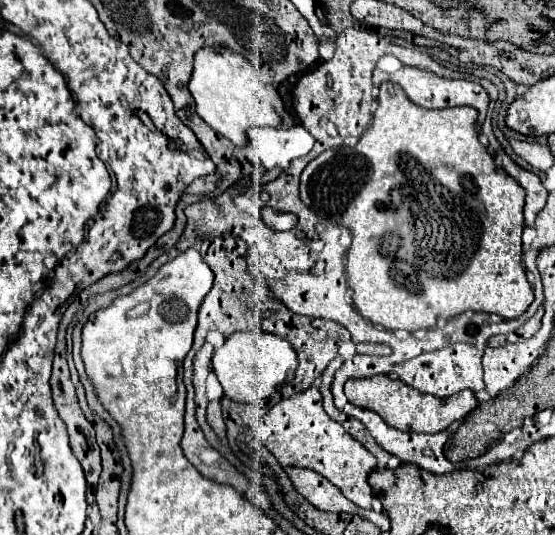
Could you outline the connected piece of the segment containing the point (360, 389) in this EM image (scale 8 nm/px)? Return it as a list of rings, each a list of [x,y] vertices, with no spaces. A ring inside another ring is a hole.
[[[375,375],[369,379],[349,379],[345,383],[345,395],[353,405],[379,413],[381,419],[389,427],[395,427],[401,431],[415,431],[415,433],[445,431],[455,421],[463,419],[467,413],[471,413],[477,407],[477,399],[475,399],[473,391],[469,391],[469,389],[441,399],[441,397],[435,397],[429,393],[421,393],[421,391],[405,385],[401,379],[391,379],[389,375]]]

